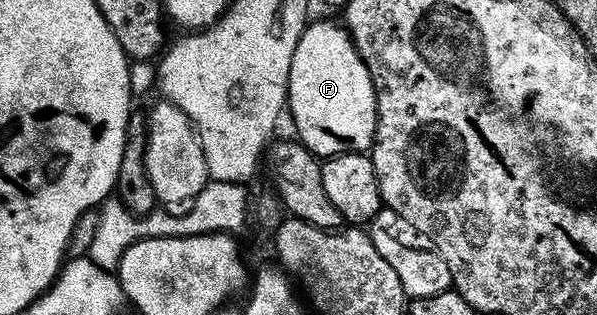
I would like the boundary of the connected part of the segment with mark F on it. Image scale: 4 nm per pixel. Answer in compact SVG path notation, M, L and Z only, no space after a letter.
M311 21L302 31L286 85L288 114L294 117L297 137L322 160L336 154L369 151L374 145L374 129L378 123L376 96L368 68L350 35L335 22Z

